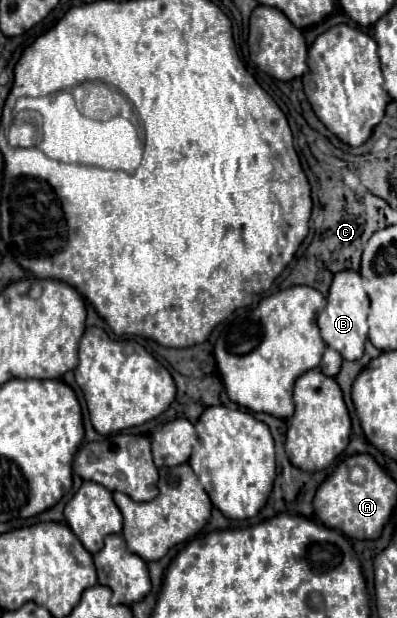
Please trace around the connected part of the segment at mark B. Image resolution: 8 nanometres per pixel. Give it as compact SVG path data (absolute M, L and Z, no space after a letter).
M339 271L329 287L327 307L319 313L317 325L321 329L323 341L341 353L343 359L355 361L363 355L365 339L367 339L367 313L369 313L369 297L363 289L363 279L357 271Z

